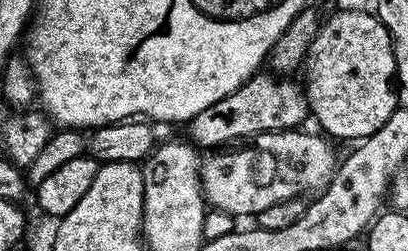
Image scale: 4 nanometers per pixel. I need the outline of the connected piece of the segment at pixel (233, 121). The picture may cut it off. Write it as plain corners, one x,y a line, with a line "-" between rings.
270,72
255,74
243,86
236,88
236,92
224,96
224,100
216,100
216,104
204,108
204,112
190,119
189,141
198,148
222,148
239,140
253,139
259,134
272,134
279,130
301,127
302,121
310,114
310,103
305,89
301,85
297,86
294,80
293,77
275,76

